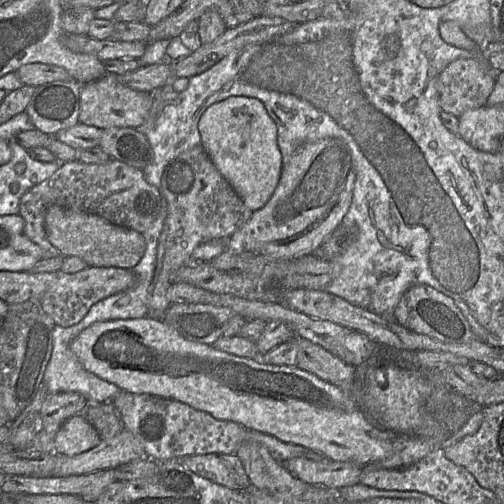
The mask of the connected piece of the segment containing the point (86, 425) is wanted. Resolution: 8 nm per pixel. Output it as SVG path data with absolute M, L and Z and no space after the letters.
M84 415L68 418L59 428L53 441L53 451L73 456L88 451L101 441L100 435Z

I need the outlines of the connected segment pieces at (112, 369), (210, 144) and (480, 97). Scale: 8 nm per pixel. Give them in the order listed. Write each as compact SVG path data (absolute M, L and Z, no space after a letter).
M145 316L140 319L114 320L95 323L83 330L71 341L70 349L87 371L95 374L103 380L115 384L122 391L135 394L149 394L160 398L177 400L196 410L207 412L218 420L236 422L248 429L274 436L283 442L300 445L314 450L334 461L349 461L364 466L384 460L393 450L393 437L395 437L395 435L374 425L357 407L352 396L341 387L322 380L315 374L297 366L265 364L259 361L259 358L256 360L254 358L240 357L217 350L212 345L186 340L162 319Z
M244 96L229 97L205 110L199 120L198 129L201 145L244 204L253 212L264 207L279 183L283 161L277 143L277 126L263 103Z
M457 59L437 77L440 107L456 117L468 110L483 107L495 83L496 72L477 59Z

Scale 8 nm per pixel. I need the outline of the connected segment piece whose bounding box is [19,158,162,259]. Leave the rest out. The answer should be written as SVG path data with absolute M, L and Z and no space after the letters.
M111 158L104 164L63 163L52 176L26 191L20 200L19 215L25 221L24 232L41 248L43 259L61 255L49 242L45 230L45 214L51 205L96 214L115 225L143 234L161 209L162 194L160 188L146 181L142 170L117 159Z

